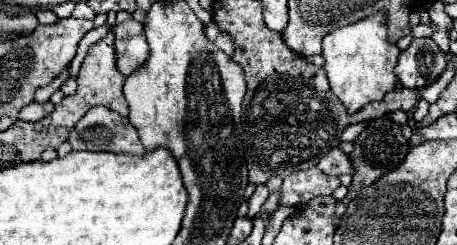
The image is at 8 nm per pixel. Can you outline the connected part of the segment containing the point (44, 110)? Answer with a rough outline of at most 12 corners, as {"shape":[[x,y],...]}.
{"shape":[[29,103],[19,121],[39,121],[53,111],[47,103]]}

